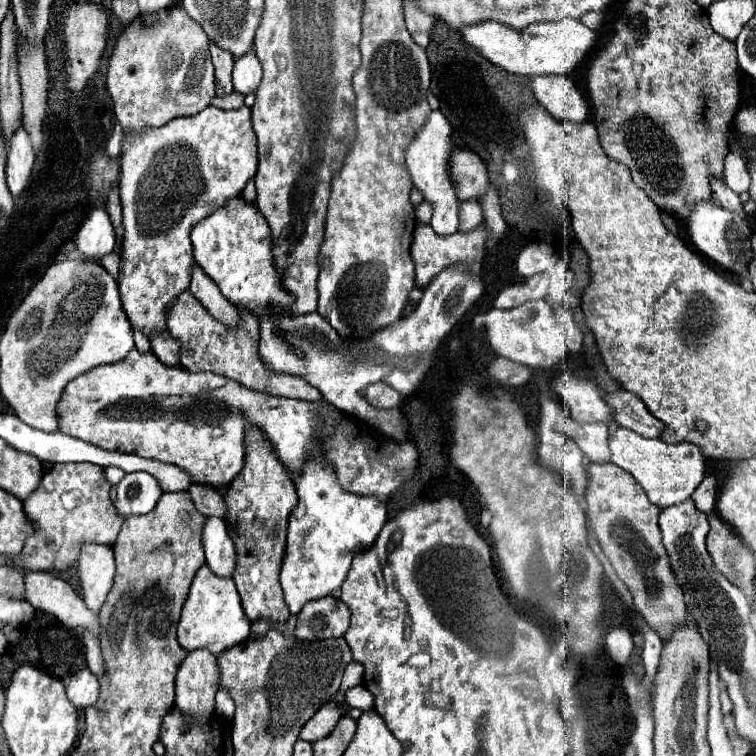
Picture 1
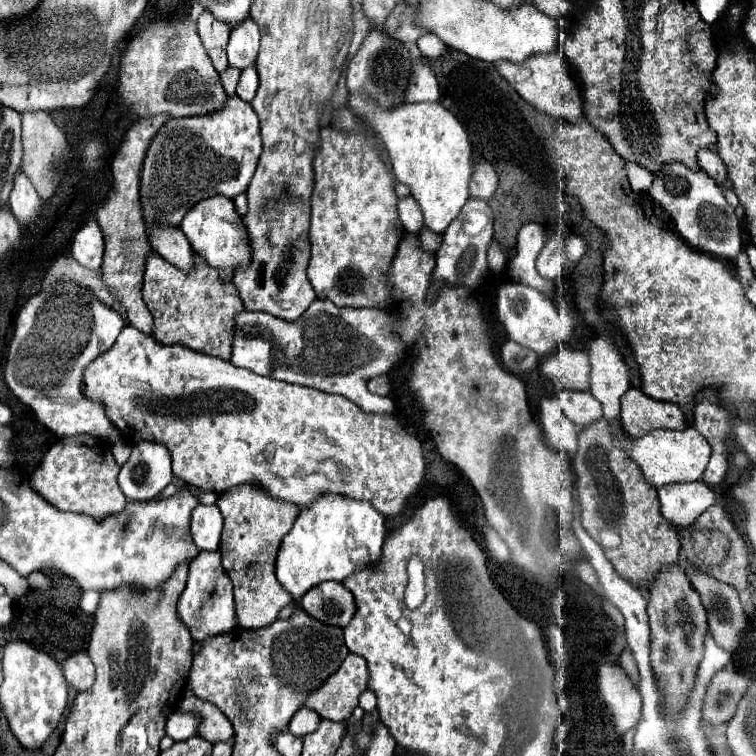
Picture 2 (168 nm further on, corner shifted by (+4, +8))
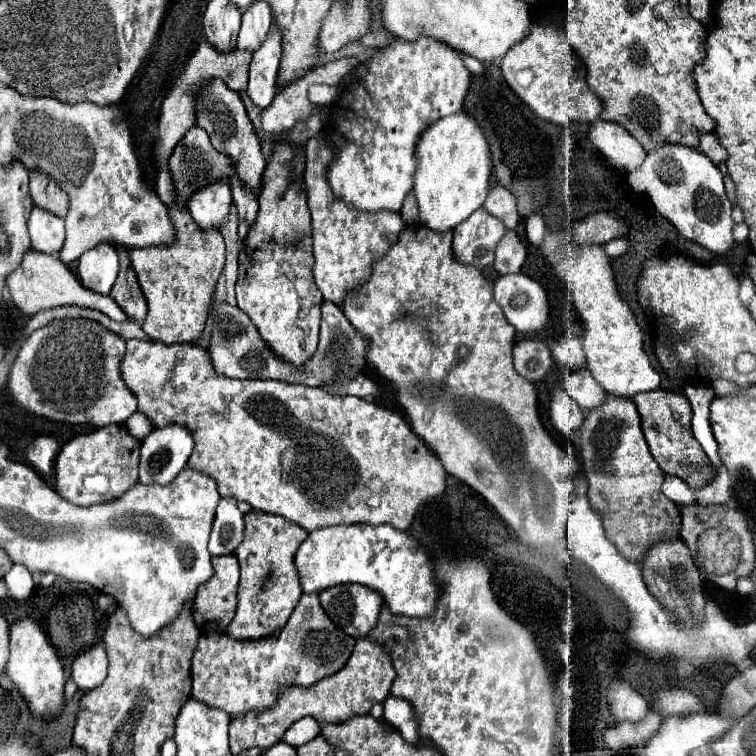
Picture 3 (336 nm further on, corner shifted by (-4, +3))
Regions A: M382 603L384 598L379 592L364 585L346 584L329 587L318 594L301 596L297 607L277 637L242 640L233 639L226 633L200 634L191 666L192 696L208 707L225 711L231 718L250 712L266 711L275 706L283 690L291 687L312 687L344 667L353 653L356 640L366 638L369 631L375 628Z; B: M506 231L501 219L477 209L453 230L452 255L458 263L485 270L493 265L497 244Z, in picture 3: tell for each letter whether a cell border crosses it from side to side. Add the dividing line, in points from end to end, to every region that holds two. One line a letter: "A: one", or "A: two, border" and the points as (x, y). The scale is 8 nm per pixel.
A: two, border (318, 594), (317, 597), (324, 613), (335, 625), (356, 639)
B: one

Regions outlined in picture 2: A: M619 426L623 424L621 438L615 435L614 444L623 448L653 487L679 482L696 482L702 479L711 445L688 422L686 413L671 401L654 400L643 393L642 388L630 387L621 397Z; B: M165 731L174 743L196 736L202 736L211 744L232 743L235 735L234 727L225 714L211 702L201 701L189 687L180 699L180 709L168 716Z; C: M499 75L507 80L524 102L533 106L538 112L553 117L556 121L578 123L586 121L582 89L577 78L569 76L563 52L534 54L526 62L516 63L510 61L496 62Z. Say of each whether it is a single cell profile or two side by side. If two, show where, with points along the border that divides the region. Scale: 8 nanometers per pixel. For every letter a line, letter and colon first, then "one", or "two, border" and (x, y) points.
A: two, border (689, 423), (682, 429), (652, 429), (637, 437), (625, 432), (623, 433)
B: two, border (179, 709), (195, 711), (201, 717), (198, 727), (200, 735)
C: one

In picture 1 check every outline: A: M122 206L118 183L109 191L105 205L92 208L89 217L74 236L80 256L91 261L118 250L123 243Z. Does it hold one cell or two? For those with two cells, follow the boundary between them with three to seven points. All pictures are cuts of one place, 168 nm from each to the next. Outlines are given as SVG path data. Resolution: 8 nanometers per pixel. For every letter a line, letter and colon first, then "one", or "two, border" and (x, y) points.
A: two, border (105, 205), (104, 207), (114, 227), (117, 246)

